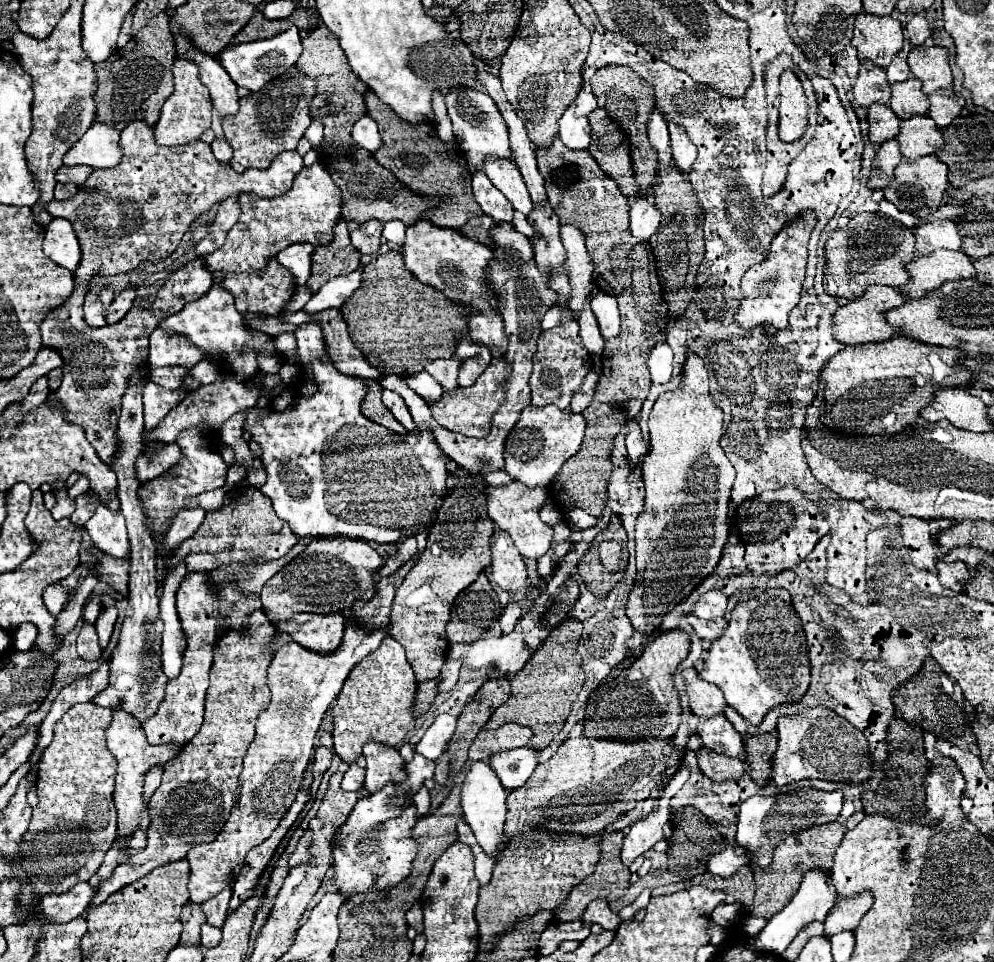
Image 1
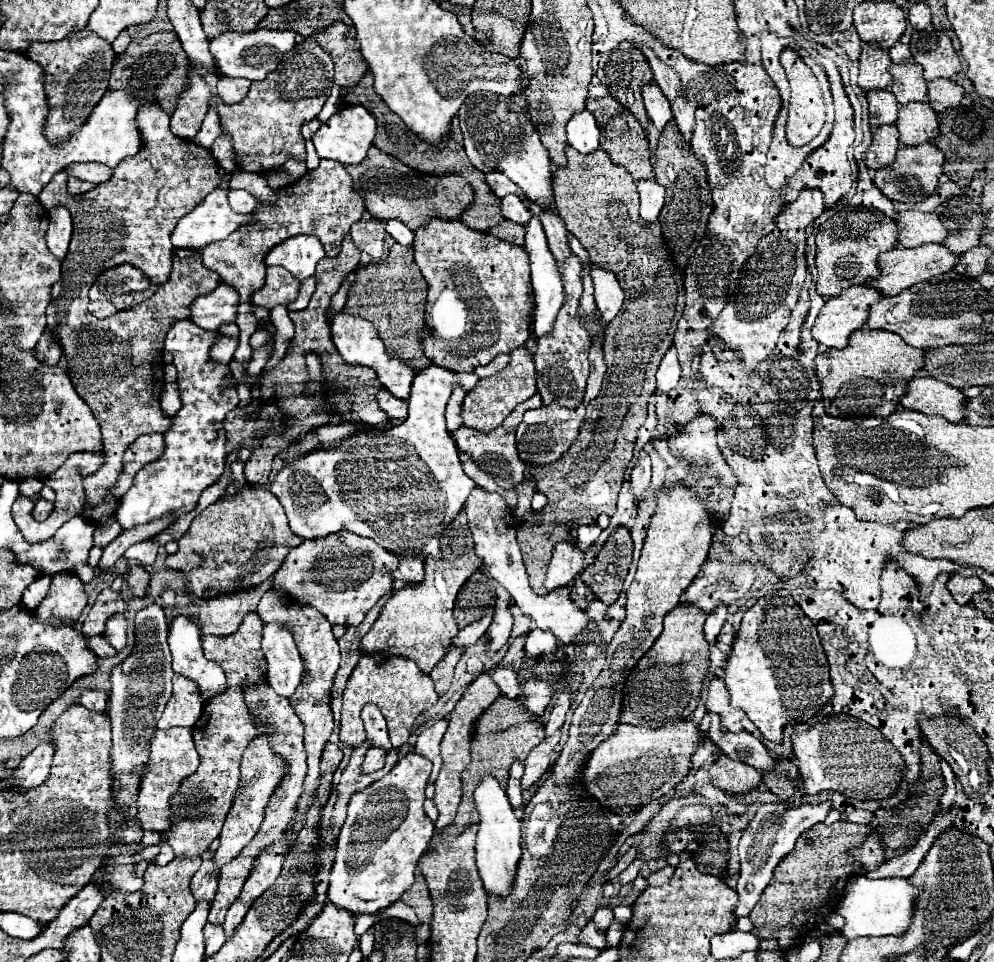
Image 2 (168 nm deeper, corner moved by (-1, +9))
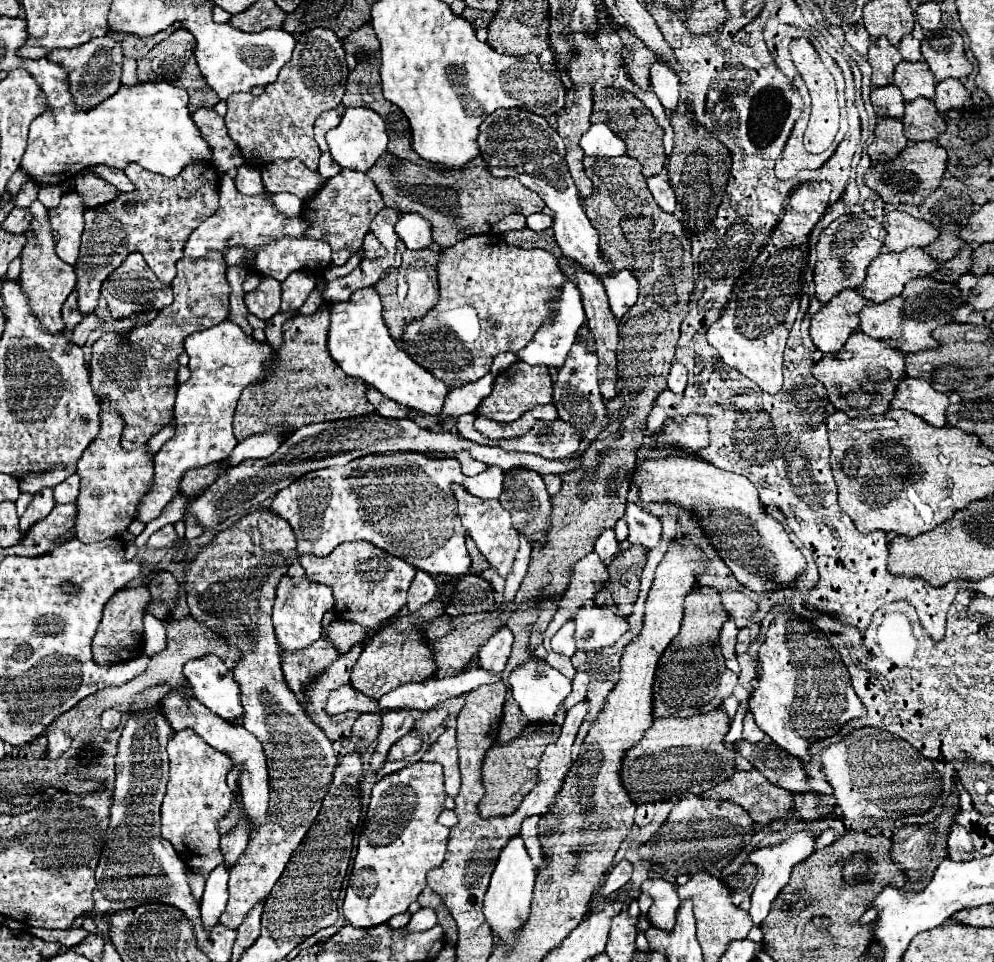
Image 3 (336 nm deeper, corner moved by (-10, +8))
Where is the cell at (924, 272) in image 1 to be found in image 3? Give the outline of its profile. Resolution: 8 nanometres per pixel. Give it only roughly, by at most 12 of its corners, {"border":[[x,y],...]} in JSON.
{"border":[[923,249],[879,253],[857,291],[881,303],[939,263]]}

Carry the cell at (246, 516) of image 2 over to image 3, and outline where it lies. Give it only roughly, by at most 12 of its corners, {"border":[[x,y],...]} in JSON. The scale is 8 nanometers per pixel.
{"border":[[269,509],[187,571],[191,617],[239,649],[269,813],[231,867],[239,927],[281,877],[339,763],[287,687],[271,621],[297,557]]}

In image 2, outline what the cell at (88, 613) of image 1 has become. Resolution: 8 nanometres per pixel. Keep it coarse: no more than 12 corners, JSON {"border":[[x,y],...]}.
{"border":[[102,590],[90,608],[82,632],[104,632],[104,622],[124,612],[118,592]]}

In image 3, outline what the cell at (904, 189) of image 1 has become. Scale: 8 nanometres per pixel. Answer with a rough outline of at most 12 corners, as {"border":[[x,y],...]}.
{"border":[[909,143],[873,161],[863,181],[885,203],[921,205],[941,183],[947,151]]}

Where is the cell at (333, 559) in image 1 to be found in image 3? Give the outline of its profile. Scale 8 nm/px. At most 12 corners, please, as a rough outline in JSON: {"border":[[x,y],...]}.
{"border":[[365,541],[303,555],[333,587],[335,617],[375,627],[399,615],[417,569]]}

